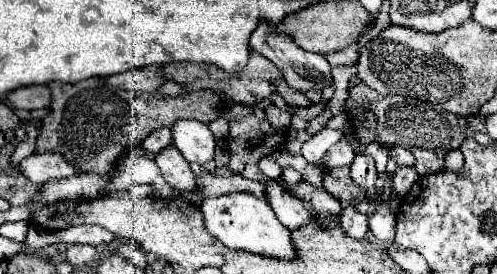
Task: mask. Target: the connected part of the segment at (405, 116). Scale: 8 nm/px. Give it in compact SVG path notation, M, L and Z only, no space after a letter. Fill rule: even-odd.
M361 82L350 90L344 110L364 144L380 142L384 146L404 146L410 150L416 156L416 172L420 176L442 170L446 152L460 148L466 138L466 118L450 114L448 110L442 110L442 106L430 106L430 98L422 98L422 94L414 94L414 90L402 90L402 94L379 94ZM364 110L372 110L376 114L378 134L368 134L364 126Z

